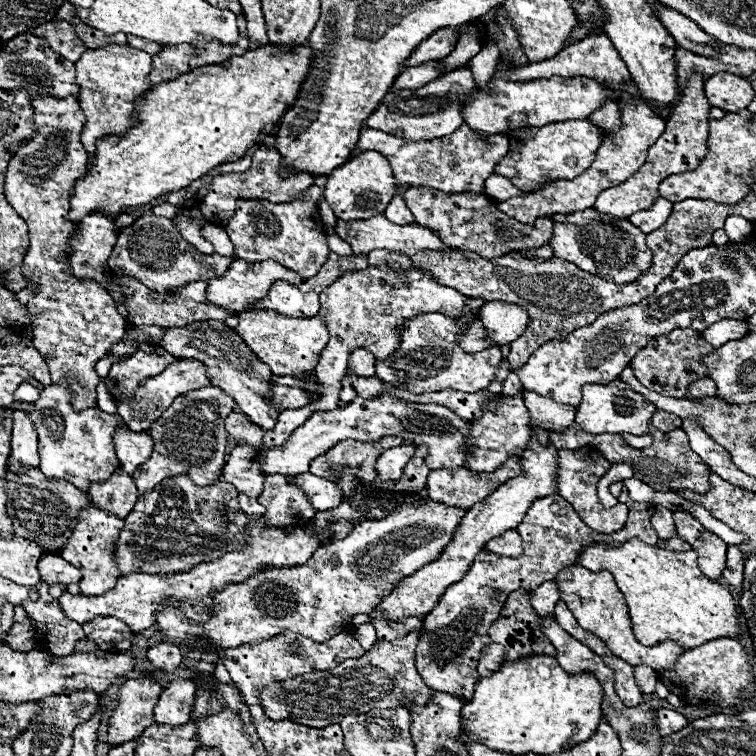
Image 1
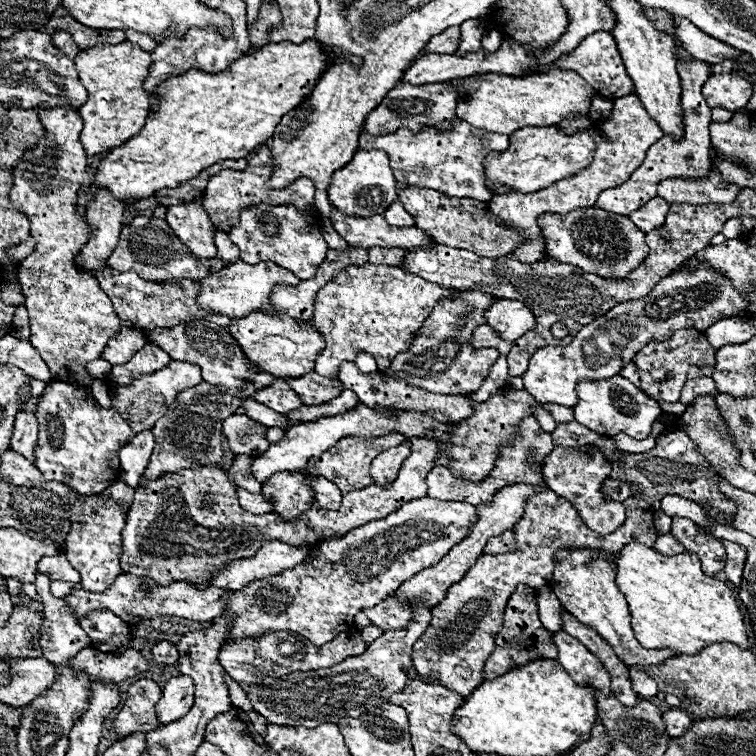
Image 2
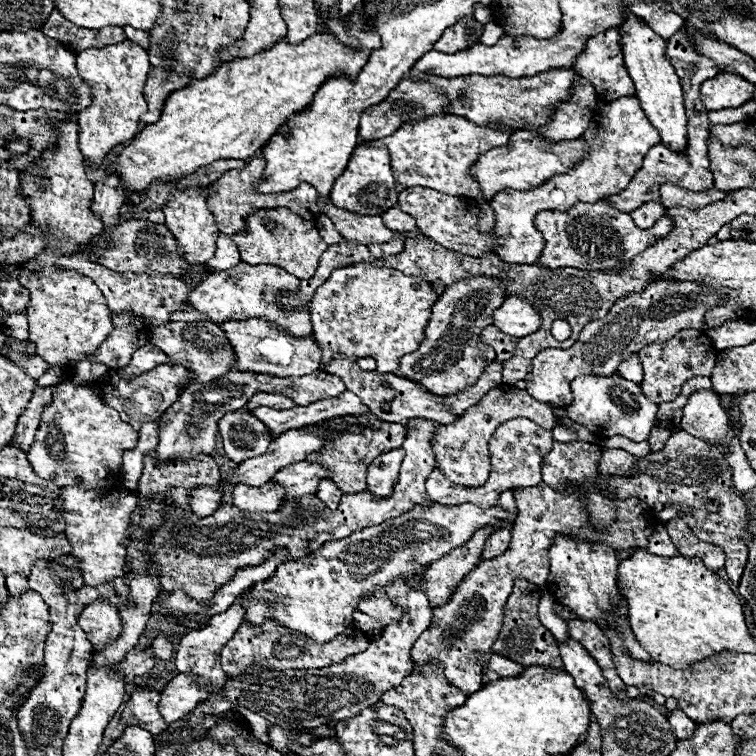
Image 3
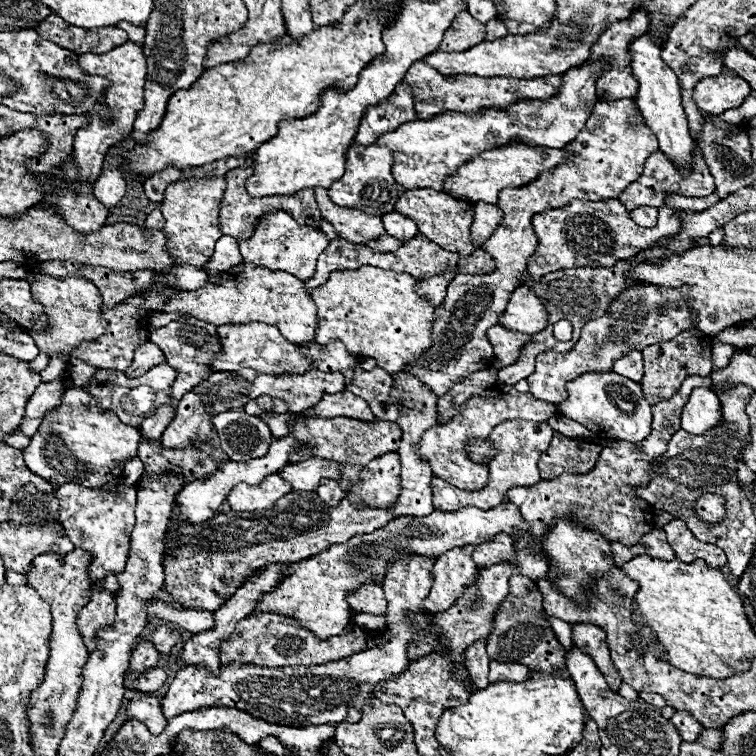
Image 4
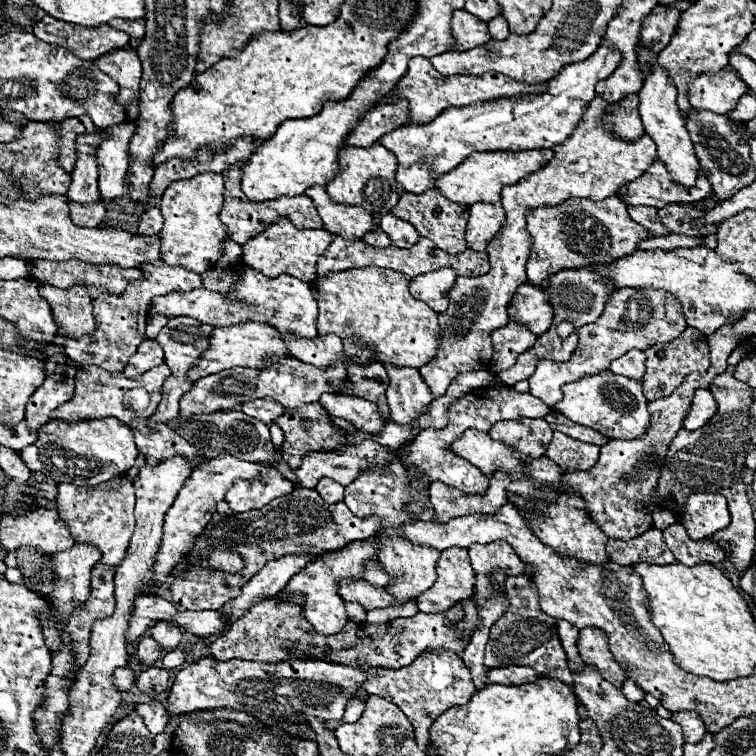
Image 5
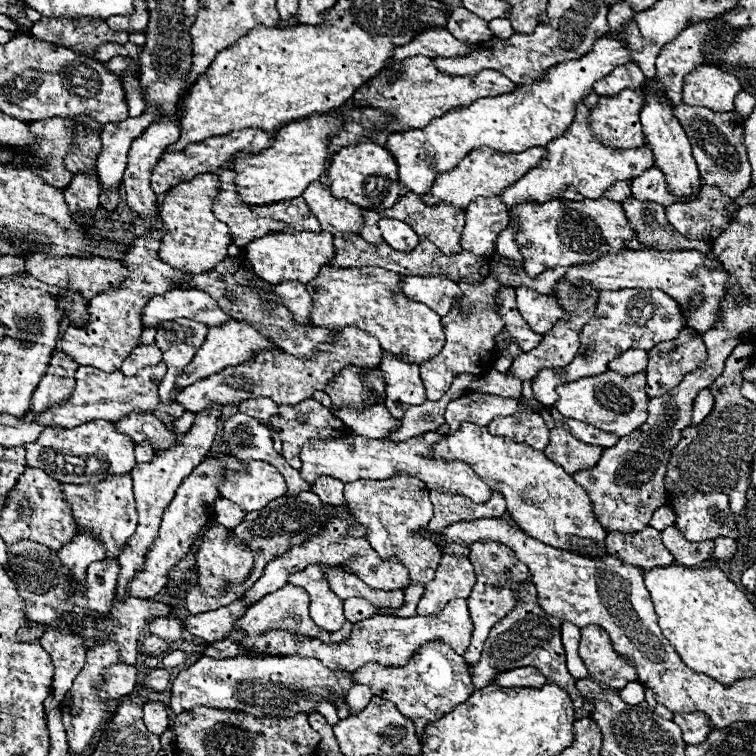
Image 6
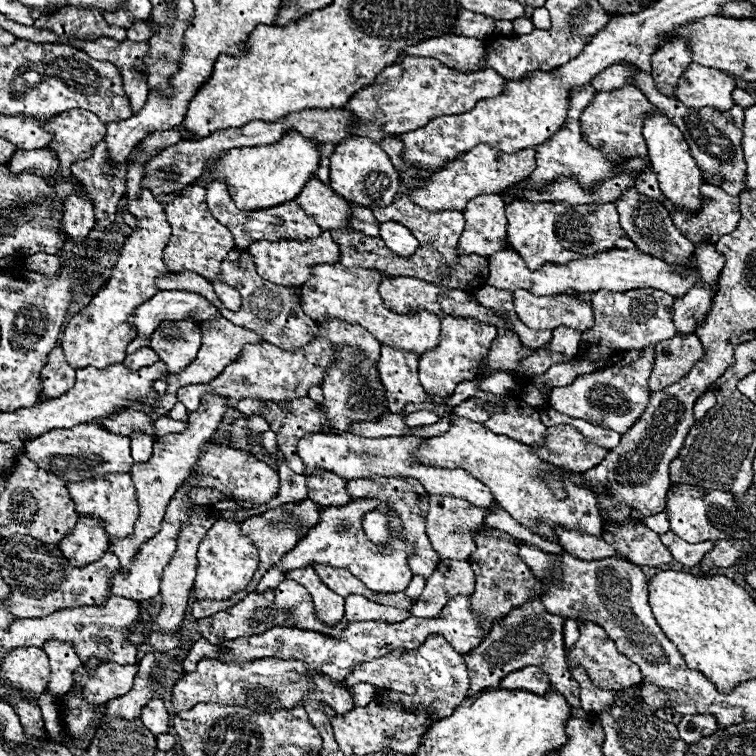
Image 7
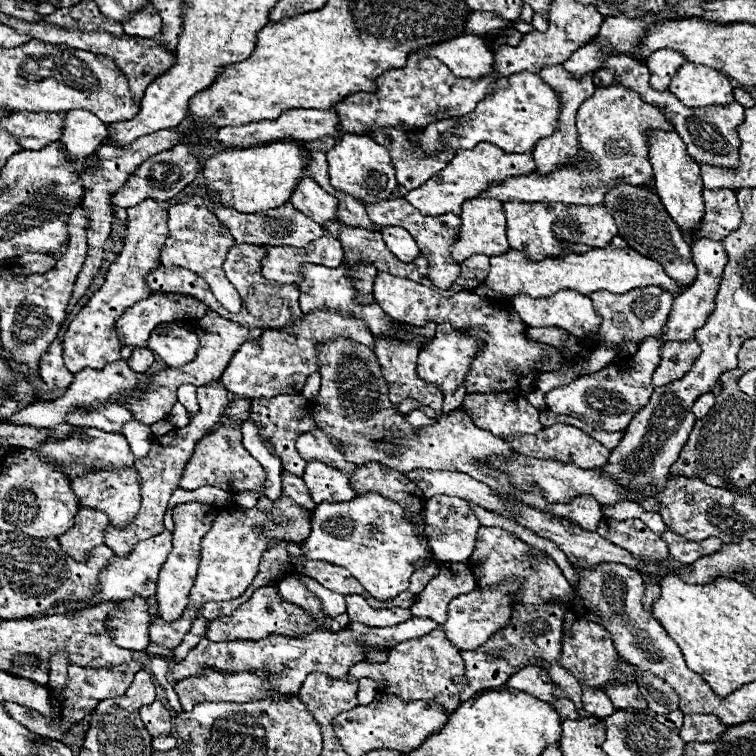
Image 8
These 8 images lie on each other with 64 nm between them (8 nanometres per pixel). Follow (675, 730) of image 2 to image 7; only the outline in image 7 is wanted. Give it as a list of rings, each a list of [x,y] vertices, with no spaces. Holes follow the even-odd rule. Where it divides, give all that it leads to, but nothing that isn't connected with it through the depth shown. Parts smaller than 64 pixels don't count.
[[[690,714],[682,716],[682,720],[678,722],[680,738],[686,744],[696,744],[700,738],[714,734],[718,728],[720,728],[718,722],[710,714]]]

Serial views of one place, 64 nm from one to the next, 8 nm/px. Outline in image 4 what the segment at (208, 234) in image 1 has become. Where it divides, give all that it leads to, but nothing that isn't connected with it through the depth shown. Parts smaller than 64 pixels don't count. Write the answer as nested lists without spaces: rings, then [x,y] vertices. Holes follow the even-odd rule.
[[[222,236],[216,242],[214,258],[208,260],[208,264],[204,266],[204,270],[206,272],[224,272],[226,268],[236,266],[238,262],[242,262],[242,256],[240,256],[240,250],[238,250],[238,242],[234,238]]]

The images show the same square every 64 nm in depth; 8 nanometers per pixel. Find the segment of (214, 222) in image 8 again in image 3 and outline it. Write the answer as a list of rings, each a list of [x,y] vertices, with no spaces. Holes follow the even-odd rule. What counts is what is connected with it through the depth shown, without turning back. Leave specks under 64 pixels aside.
[[[210,186],[202,188],[188,188],[184,192],[174,192],[174,198],[162,206],[164,216],[166,216],[166,226],[174,234],[180,254],[190,262],[190,264],[206,264],[214,252],[216,252],[216,238],[218,238],[218,228],[214,224],[214,216],[206,206],[206,198],[210,196]]]

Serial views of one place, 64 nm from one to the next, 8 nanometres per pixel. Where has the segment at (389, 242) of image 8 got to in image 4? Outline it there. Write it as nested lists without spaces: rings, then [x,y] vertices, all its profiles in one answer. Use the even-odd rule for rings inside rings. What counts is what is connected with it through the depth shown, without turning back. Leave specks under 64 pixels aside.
[[[390,212],[386,216],[382,216],[384,228],[390,236],[398,238],[398,240],[410,240],[418,234],[418,228],[414,224],[414,220],[410,220],[408,216],[400,216],[400,212]]]

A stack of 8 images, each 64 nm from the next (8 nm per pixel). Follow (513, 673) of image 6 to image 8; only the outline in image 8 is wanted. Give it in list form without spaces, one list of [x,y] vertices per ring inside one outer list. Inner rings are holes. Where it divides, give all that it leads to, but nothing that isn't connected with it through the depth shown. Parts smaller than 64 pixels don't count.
[[[526,666],[526,668],[518,670],[514,676],[510,676],[510,680],[506,682],[506,688],[514,688],[514,690],[520,690],[520,692],[530,692],[538,700],[552,702],[558,708],[558,712],[562,714],[564,720],[566,718],[578,720],[574,704],[570,704],[570,700],[554,686],[548,672],[538,668],[538,666]]]

